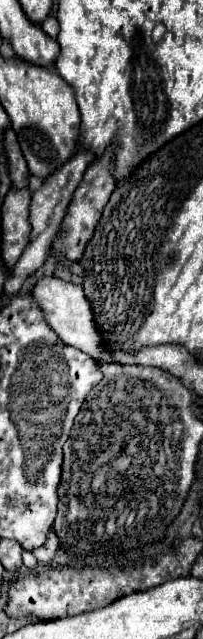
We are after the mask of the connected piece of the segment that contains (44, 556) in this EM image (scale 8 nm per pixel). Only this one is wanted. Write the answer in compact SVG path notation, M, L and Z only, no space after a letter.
M50 528L46 542L44 542L40 548L34 548L34 556L36 556L38 562L50 564L52 558L54 558L54 554L56 554L56 550L58 550L58 536L56 536L56 532Z

